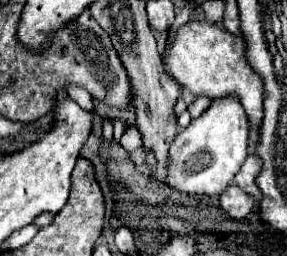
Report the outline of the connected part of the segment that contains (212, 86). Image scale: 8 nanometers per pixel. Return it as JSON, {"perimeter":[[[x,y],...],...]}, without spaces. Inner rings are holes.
{"perimeter":[[[191,19],[179,27],[175,41],[165,47],[163,63],[173,79],[187,87],[193,95],[207,95],[209,99],[237,95],[247,111],[253,131],[259,129],[263,119],[263,83],[245,61],[243,37],[225,31],[221,25]]]}

